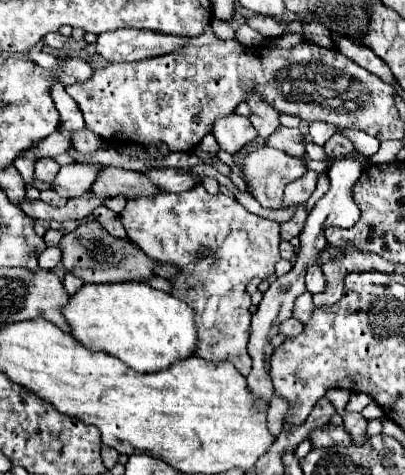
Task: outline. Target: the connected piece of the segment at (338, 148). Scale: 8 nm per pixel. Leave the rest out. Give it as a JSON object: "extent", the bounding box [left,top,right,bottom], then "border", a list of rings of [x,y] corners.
{"extent":[323,133,355,159],"border":[[[335,133],[335,135],[333,135],[333,137],[331,137],[323,147],[325,147],[329,159],[339,159],[339,157],[345,157],[345,155],[355,153],[353,143],[351,143],[347,137],[339,135],[339,133]]]}

